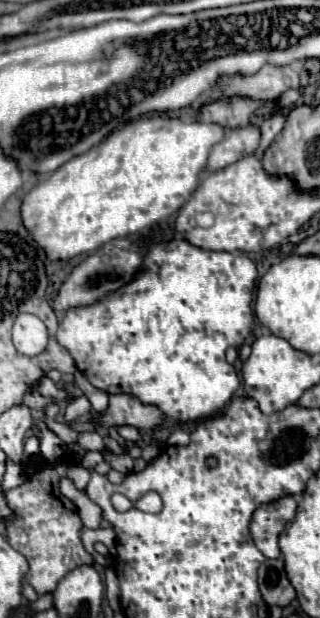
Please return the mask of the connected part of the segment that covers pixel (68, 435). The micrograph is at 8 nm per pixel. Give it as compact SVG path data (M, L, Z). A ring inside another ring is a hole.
M46 417L43 418L48 429L53 431L66 444L77 441L78 434L67 424L50 421Z

